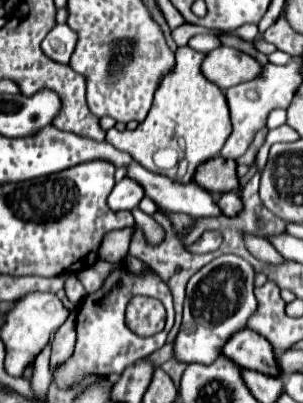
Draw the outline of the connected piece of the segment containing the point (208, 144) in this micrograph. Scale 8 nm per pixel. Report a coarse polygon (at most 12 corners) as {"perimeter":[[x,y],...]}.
{"perimeter":[[177,48],[147,120],[105,140],[183,184],[233,130],[205,52]]}

